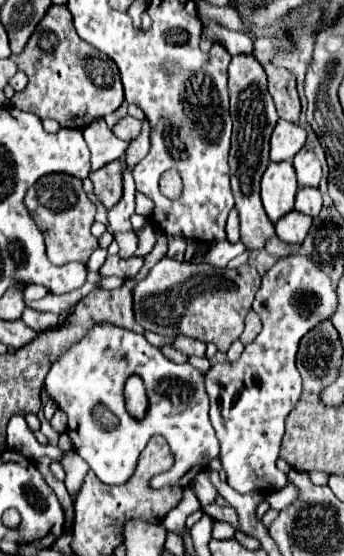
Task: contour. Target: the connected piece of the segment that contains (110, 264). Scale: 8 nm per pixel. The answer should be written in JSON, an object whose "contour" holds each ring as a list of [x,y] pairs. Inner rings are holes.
{"contour":[[[109,255],[107,261],[103,263],[103,267],[99,269],[99,273],[103,277],[109,277],[109,275],[117,275],[117,277],[135,277],[139,270],[143,267],[143,259],[141,257],[132,256],[129,259],[123,259],[119,255]]]}

